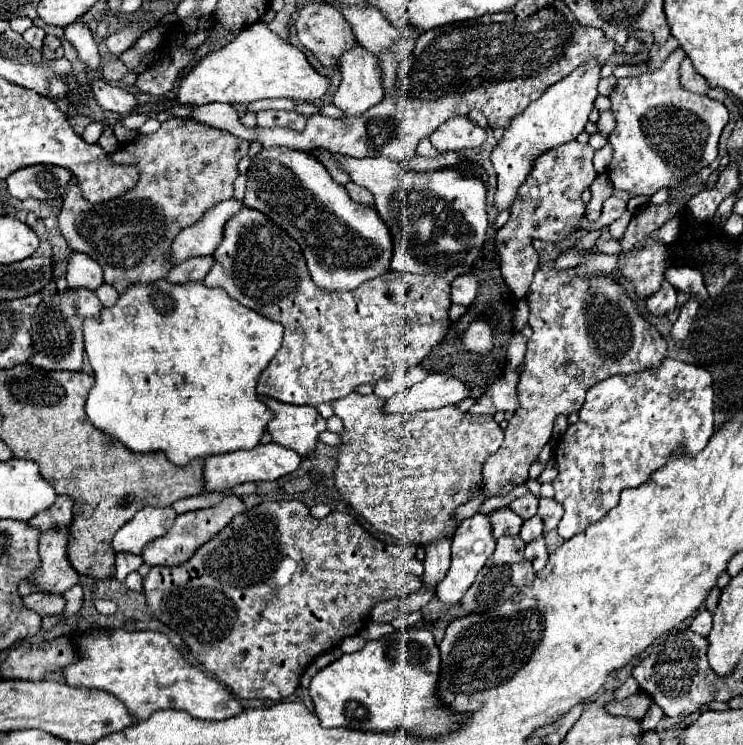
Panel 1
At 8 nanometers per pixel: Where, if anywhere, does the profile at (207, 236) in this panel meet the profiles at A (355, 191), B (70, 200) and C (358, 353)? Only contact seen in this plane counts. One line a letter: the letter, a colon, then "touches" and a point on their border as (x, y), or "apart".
A: apart
B: touches (189, 226)
C: touches (225, 228)

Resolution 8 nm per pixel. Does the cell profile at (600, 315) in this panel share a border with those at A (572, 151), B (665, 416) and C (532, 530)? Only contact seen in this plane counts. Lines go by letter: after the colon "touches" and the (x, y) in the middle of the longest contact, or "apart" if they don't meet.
A: touches (531, 282)
B: touches (617, 374)
C: apart

